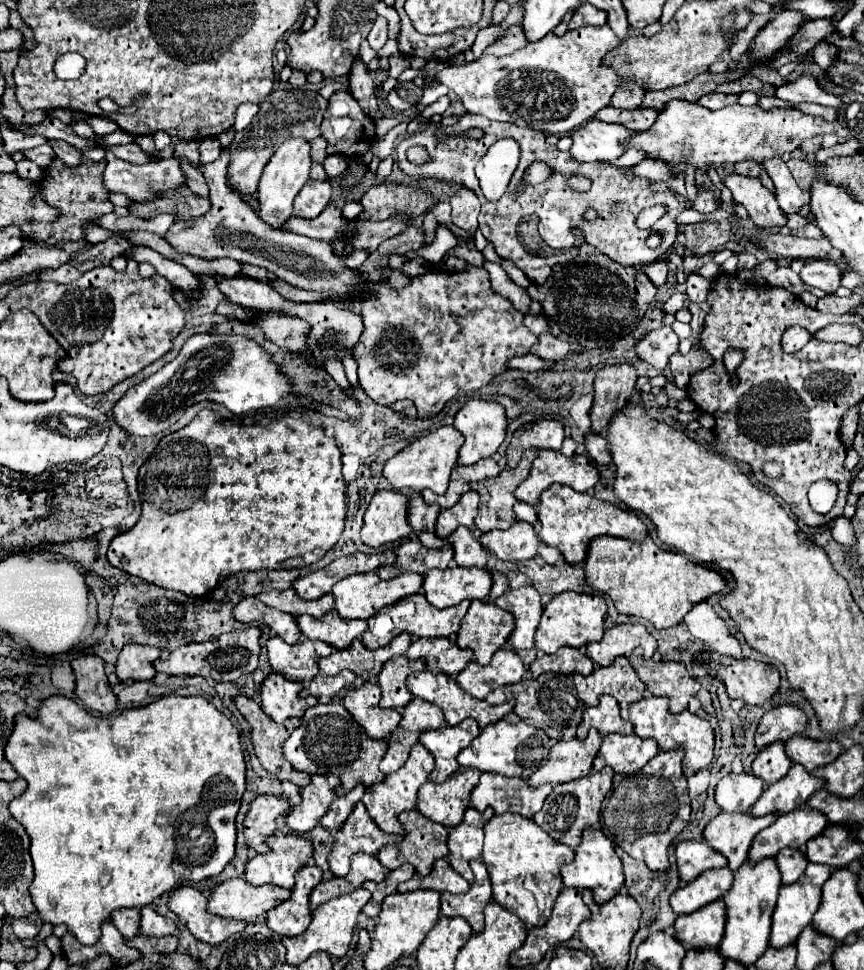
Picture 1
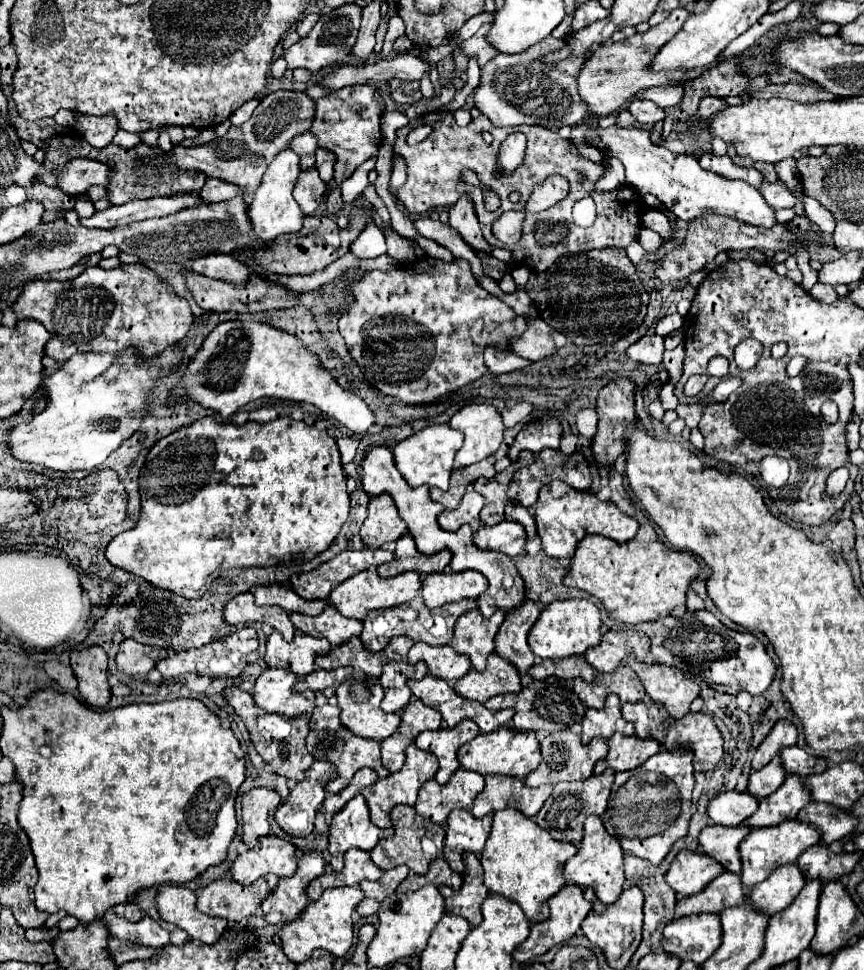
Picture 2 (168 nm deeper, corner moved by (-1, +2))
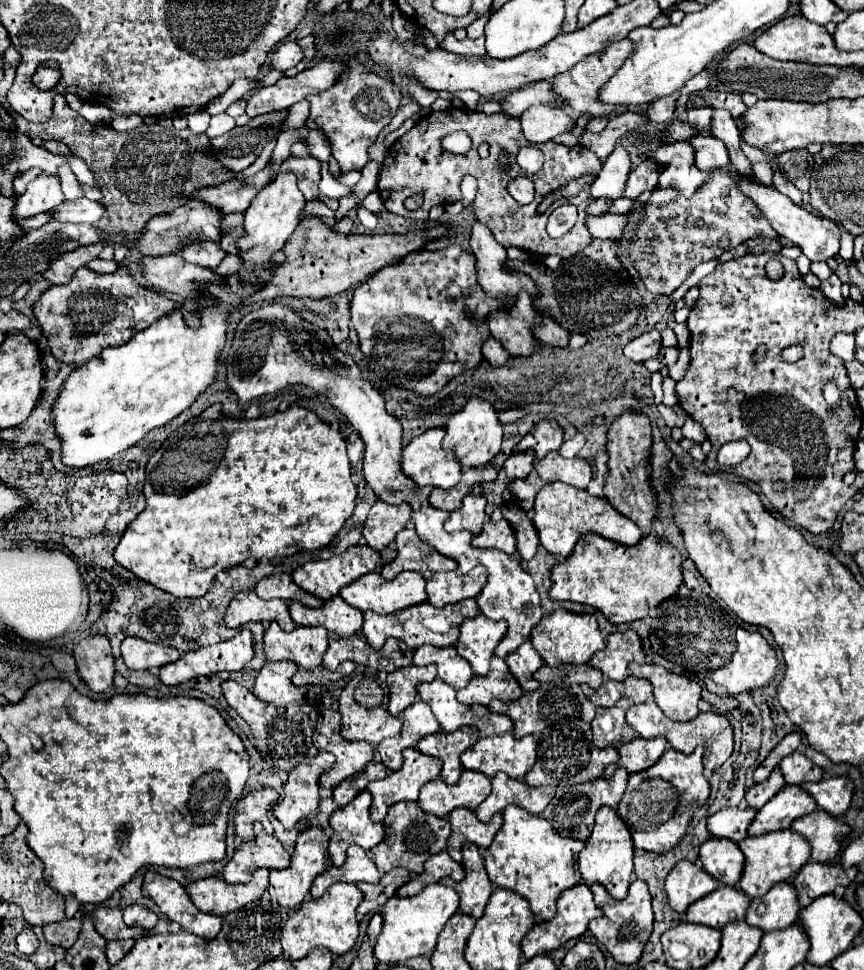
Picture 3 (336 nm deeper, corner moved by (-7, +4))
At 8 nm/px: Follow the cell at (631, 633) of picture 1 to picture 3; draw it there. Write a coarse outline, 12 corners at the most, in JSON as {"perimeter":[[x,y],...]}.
{"perimeter":[[633,630],[609,634],[591,666],[623,682],[629,662],[645,662]]}

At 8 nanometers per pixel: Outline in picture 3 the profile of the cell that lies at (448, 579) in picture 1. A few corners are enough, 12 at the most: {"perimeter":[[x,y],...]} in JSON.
{"perimeter":[[483,566],[469,574],[437,572],[427,578],[435,608],[475,598],[487,582]]}

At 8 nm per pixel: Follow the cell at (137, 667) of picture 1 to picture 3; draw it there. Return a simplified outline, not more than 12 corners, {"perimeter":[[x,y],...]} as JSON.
{"perimeter":[[125,638],[121,656],[131,670],[179,660],[177,648]]}

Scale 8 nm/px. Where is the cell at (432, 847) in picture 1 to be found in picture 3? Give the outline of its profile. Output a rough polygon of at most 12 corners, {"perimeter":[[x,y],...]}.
{"perimeter":[[397,802],[371,850],[381,874],[421,874],[451,826],[417,802]]}

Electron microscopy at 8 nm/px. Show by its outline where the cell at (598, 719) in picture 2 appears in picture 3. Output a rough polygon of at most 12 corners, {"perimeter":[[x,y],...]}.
{"perimeter":[[631,700],[597,708],[591,722],[597,748],[635,738],[625,722]]}

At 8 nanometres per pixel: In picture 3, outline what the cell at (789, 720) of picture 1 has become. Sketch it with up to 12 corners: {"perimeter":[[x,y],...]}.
{"perimeter":[[787,736],[757,766],[753,780],[763,782],[785,756],[799,748],[801,736]]}

